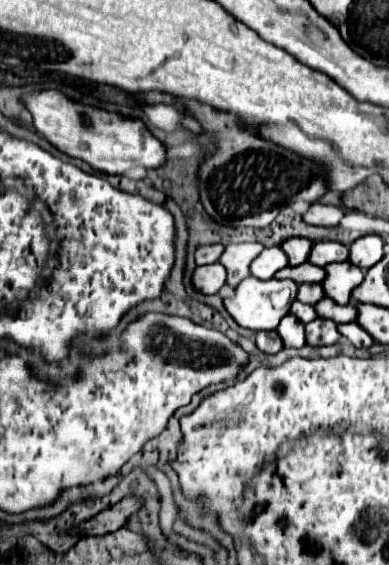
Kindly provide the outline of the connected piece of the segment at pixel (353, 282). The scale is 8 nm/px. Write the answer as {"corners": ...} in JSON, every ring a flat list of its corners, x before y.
{"corners":[[334,263,334,265,326,265,326,279,322,281,322,289,324,295,332,301,336,301,338,305,346,305,350,303,350,293,354,287,358,287,364,279,362,269,358,269,356,265,346,263]]}

